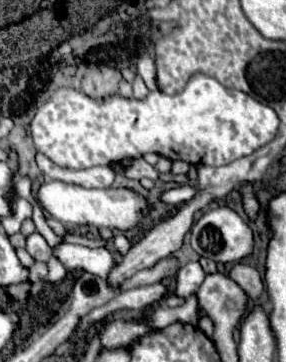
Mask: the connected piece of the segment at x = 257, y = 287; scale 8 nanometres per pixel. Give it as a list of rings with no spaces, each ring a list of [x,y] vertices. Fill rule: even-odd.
[[[237,263],[237,265],[233,265],[233,269],[229,271],[229,275],[247,291],[247,295],[251,299],[257,299],[261,295],[263,281],[261,281],[261,275],[259,275],[259,271],[255,267]]]

